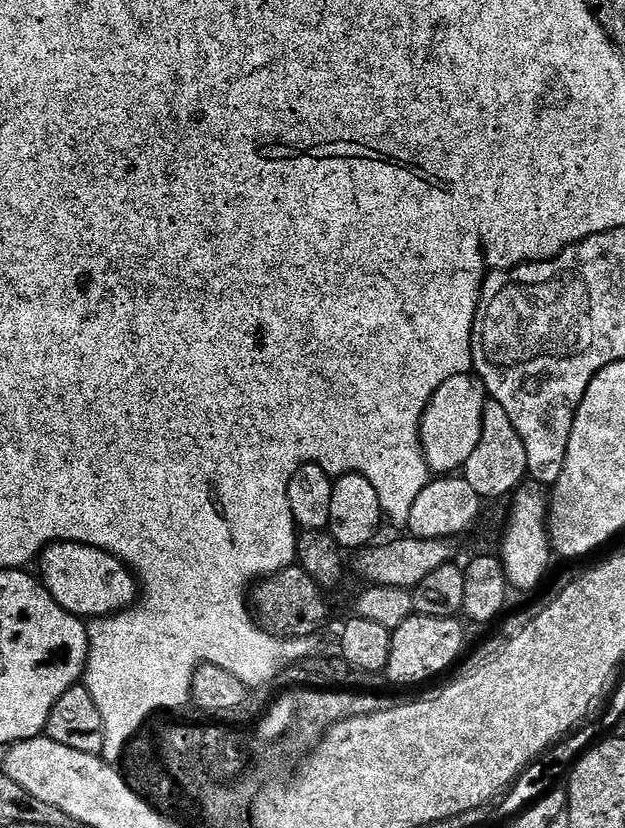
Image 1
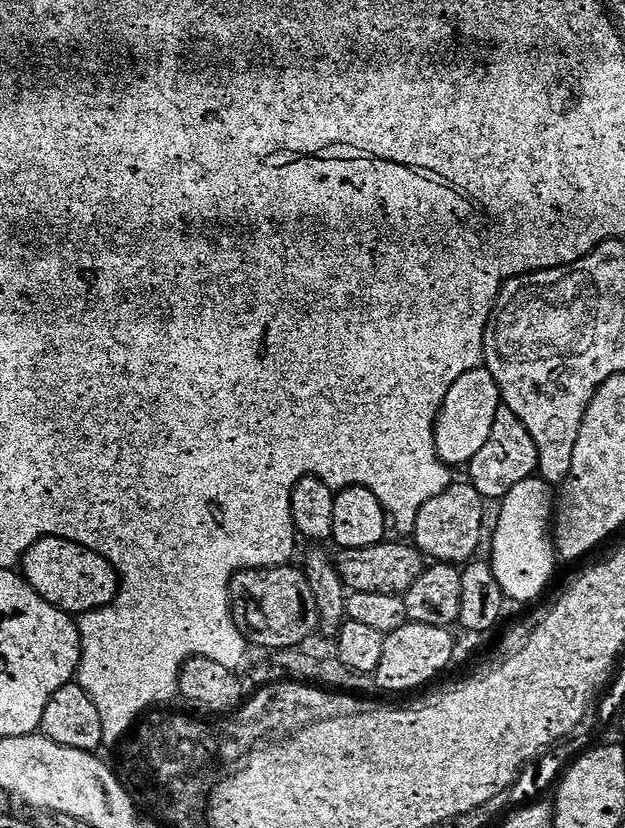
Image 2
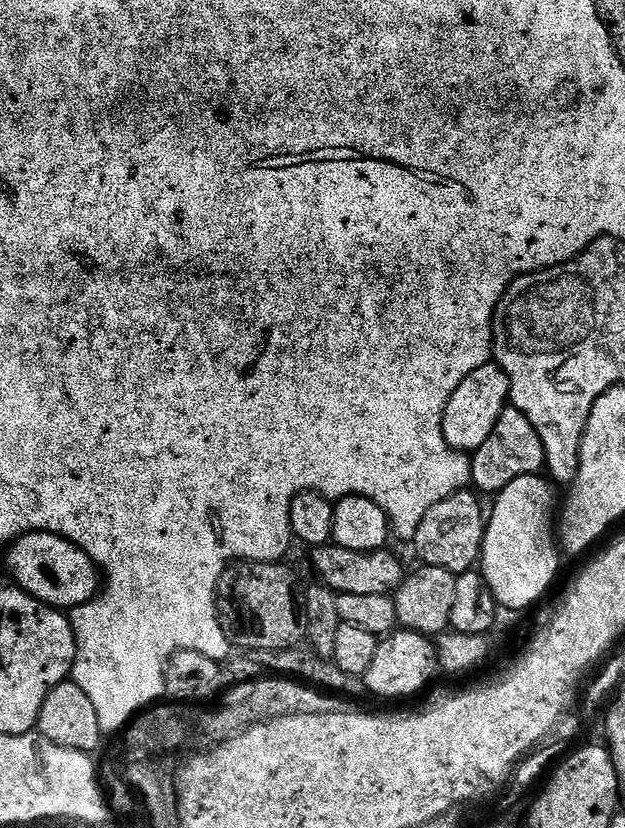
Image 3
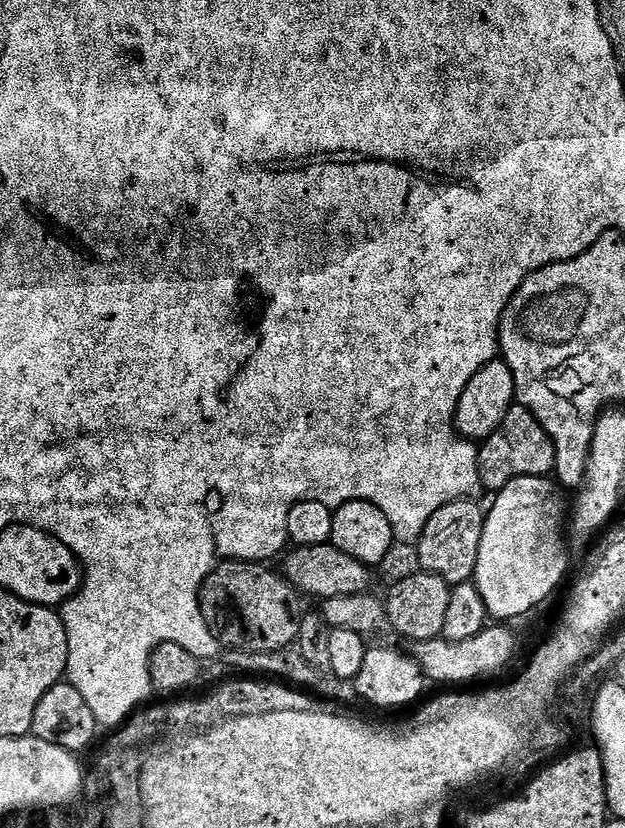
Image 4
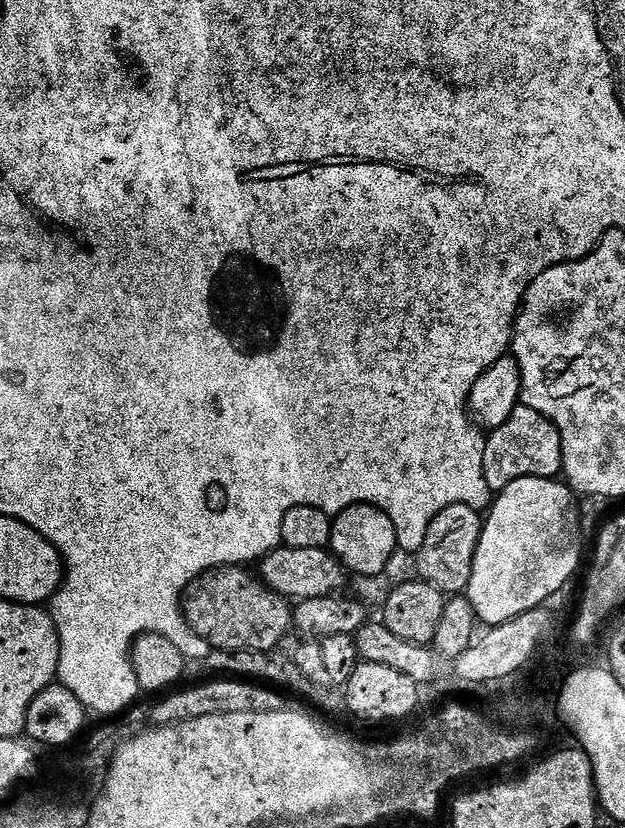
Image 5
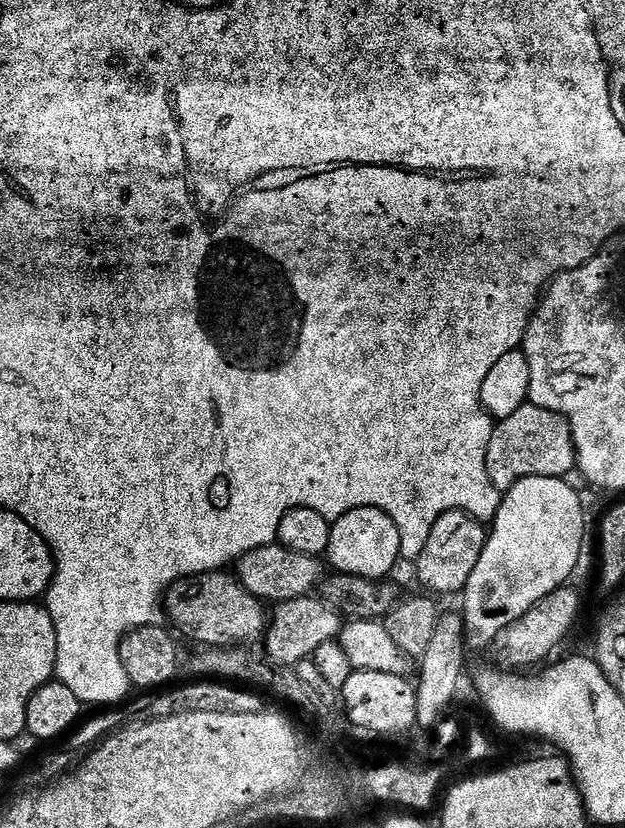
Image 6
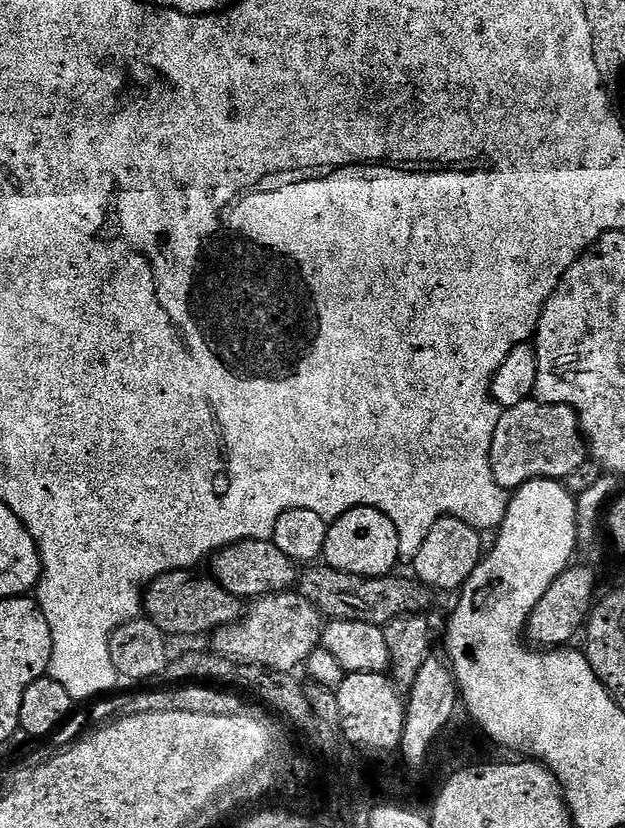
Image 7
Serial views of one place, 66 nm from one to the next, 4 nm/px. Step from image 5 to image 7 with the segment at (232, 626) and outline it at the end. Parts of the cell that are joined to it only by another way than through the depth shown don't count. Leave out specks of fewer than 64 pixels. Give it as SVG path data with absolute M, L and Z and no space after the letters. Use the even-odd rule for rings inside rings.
M185 570L182 572L167 572L152 581L145 587L142 593L142 612L147 619L158 626L165 636L175 638L175 636L204 636L216 631L218 628L225 628L227 624L234 624L242 615L241 601L231 596L211 575L199 576L199 571Z

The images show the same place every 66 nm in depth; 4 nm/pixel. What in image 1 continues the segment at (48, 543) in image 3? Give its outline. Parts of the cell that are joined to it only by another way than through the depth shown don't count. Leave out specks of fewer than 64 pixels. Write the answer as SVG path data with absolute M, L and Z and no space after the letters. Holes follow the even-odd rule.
M69 540L49 544L39 557L39 575L44 587L50 590L54 602L70 614L81 618L114 616L137 603L138 581L131 568L114 554L101 548Z

